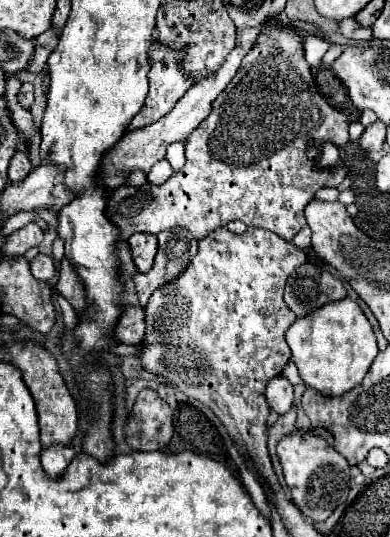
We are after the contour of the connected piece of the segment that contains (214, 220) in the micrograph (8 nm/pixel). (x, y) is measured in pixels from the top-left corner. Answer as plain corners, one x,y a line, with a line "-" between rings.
270,21
252,51
244,57
234,79
212,103
210,115
190,133
184,169
174,173
164,185
144,183
142,187
122,185
114,189
106,203
106,217
120,231
118,241
126,241
138,231
158,235
174,225
184,225
196,239
202,239
210,231
236,219
248,227
262,227
292,241
292,237
306,227
304,208
314,199
314,193
322,187
338,187
348,175
348,165
336,171
320,171
320,167
316,167
320,147
326,141
336,147
346,147
348,139
348,119
318,93
310,65
304,59
302,39
294,29

